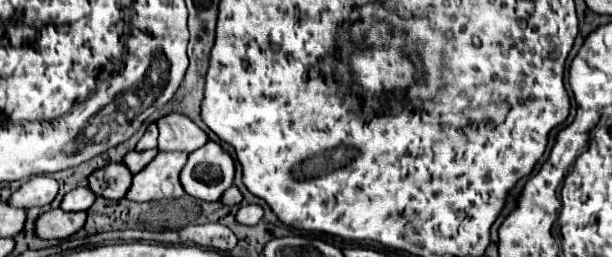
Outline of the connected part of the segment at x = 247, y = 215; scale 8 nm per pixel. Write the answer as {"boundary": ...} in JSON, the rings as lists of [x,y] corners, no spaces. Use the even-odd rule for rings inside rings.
{"boundary":[[[256,204],[240,206],[240,210],[236,212],[236,220],[238,220],[240,224],[254,226],[254,224],[258,224],[258,222],[262,220],[262,214],[264,214],[264,210],[262,210],[260,206],[256,206]]]}

